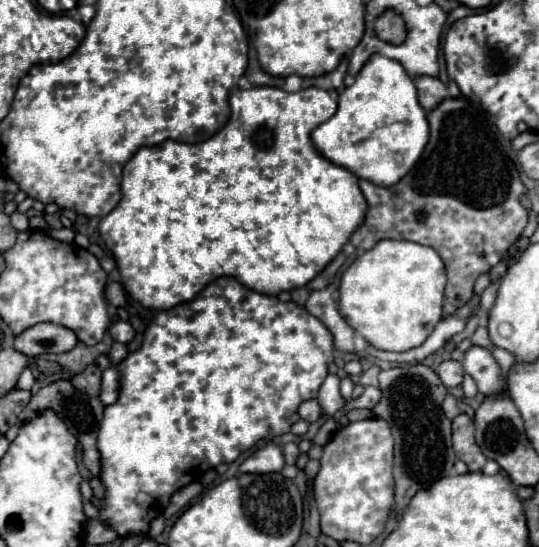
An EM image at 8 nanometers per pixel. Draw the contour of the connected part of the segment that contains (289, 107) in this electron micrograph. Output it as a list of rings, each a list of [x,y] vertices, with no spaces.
[[[253,86],[249,90],[237,88],[231,98],[231,118],[221,128],[217,134],[213,134],[207,142],[203,144],[181,144],[175,140],[165,140],[157,148],[141,148],[129,164],[123,168],[123,180],[121,180],[121,192],[123,198],[117,204],[113,212],[109,212],[105,218],[101,218],[99,224],[99,234],[105,242],[105,246],[113,252],[117,268],[123,278],[123,286],[129,292],[131,298],[141,302],[145,308],[155,308],[155,310],[171,310],[179,304],[191,302],[197,292],[201,292],[203,286],[213,282],[219,276],[233,276],[241,284],[245,284],[251,290],[257,290],[261,294],[279,294],[283,290],[293,290],[301,288],[307,282],[311,282],[343,248],[343,244],[349,240],[349,236],[355,232],[355,228],[363,222],[365,218],[365,198],[359,190],[359,178],[353,176],[349,170],[335,166],[333,162],[325,160],[319,156],[311,144],[311,130],[319,126],[321,122],[327,122],[335,112],[337,112],[337,102],[329,96],[327,90],[321,88],[305,88],[295,94],[287,94],[279,88],[273,86]]]

